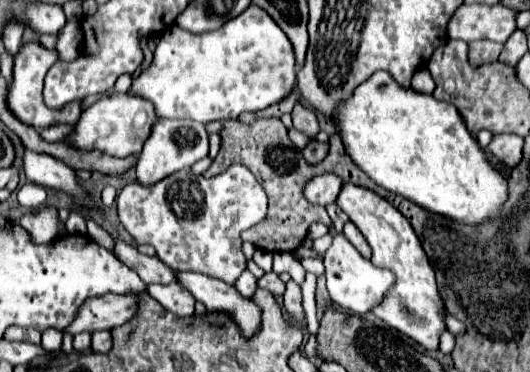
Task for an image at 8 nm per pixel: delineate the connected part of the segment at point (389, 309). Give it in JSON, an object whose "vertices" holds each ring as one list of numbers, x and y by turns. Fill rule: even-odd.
{"vertices":[[335,173,317,175,311,181,307,181,307,185,303,187,303,197,313,205,323,205,323,207,329,203,337,203,347,213,347,217,355,223,355,227,363,233,369,247,373,249,373,257,371,257,373,265,385,267,395,273,397,281,395,281,393,289,389,291,389,297,385,297,385,301,377,307,377,311,373,311,375,317,383,319,389,327,411,337,425,349,437,351,439,335,445,329,443,317,441,317,443,299,439,295,439,289,435,283,435,273,429,265,429,259,425,257,425,251,423,251,413,227,409,225,409,221,377,193,373,193,365,187,357,187,353,183,343,183]]}

